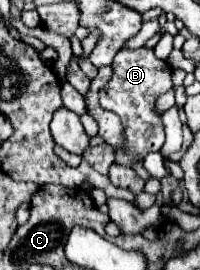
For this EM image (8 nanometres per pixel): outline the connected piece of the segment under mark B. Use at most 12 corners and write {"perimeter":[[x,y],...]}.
{"perimeter":[[122,49],[100,89],[120,117],[116,163],[164,145],[154,101],[172,89],[172,69],[152,49]]}

